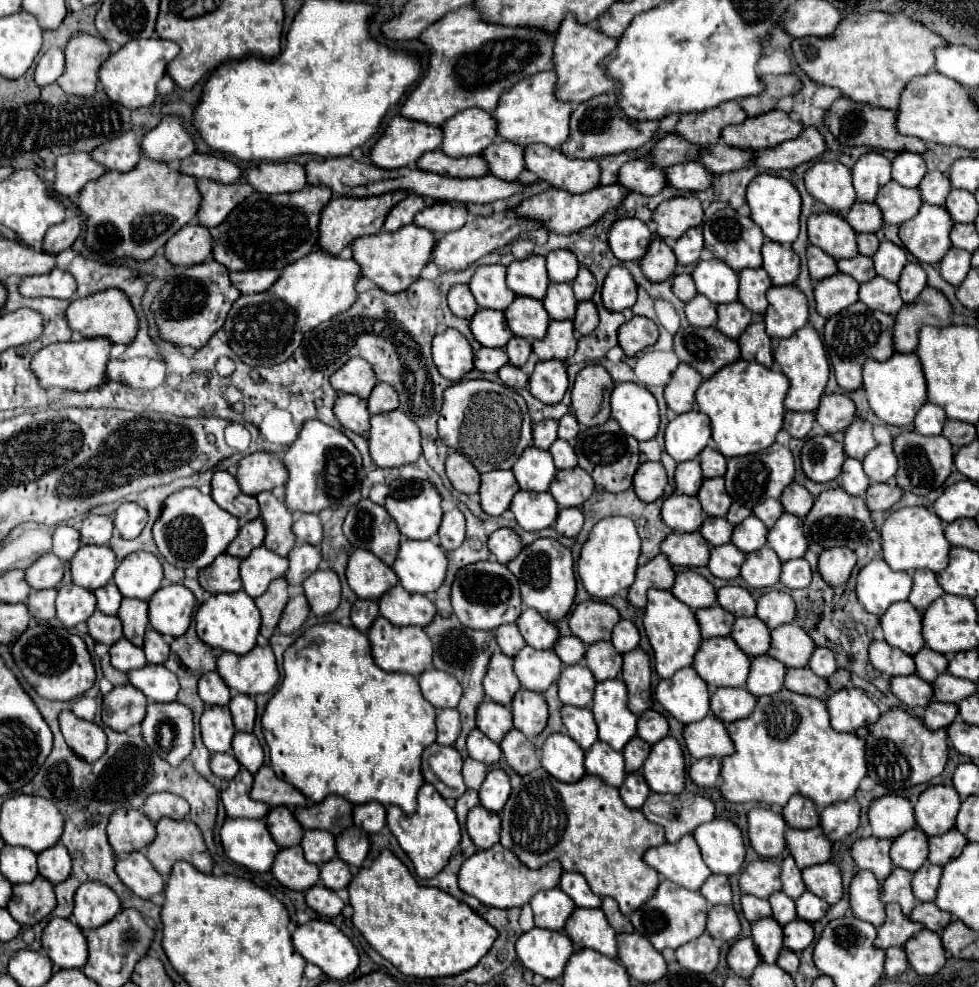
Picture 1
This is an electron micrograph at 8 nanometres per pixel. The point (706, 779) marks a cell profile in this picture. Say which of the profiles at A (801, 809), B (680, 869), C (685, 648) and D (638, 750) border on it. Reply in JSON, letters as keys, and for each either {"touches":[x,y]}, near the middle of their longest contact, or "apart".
{"A":"apart","B":"apart","C":"apart","D":"apart"}

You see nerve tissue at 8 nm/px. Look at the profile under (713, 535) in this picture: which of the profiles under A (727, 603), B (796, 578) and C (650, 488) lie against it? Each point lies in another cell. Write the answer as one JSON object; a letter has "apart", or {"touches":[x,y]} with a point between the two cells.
{"A":"apart","B":"apart","C":"apart"}

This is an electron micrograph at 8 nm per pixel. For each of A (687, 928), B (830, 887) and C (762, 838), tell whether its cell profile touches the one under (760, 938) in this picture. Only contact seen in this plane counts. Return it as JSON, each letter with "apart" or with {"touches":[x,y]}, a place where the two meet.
{"A":"apart","B":"apart","C":"apart"}

